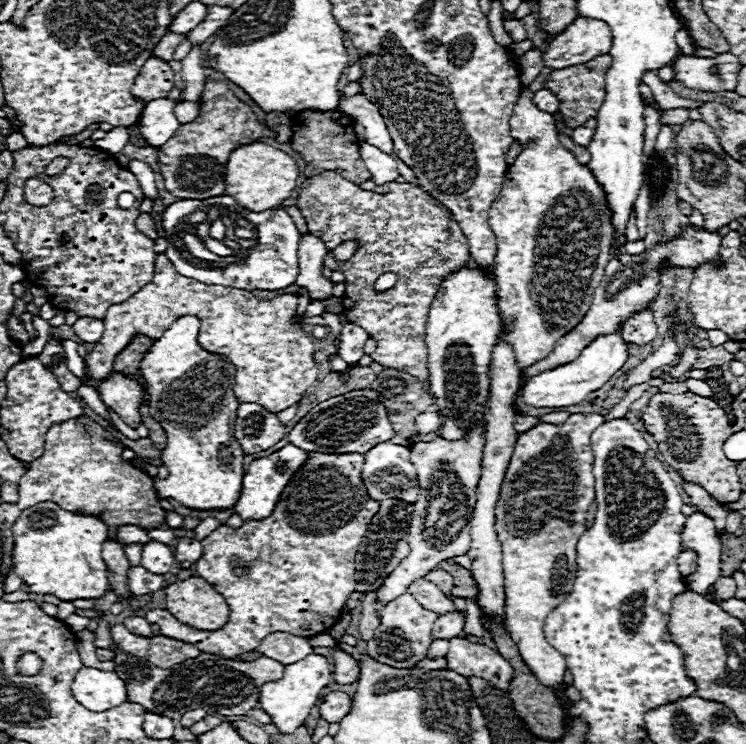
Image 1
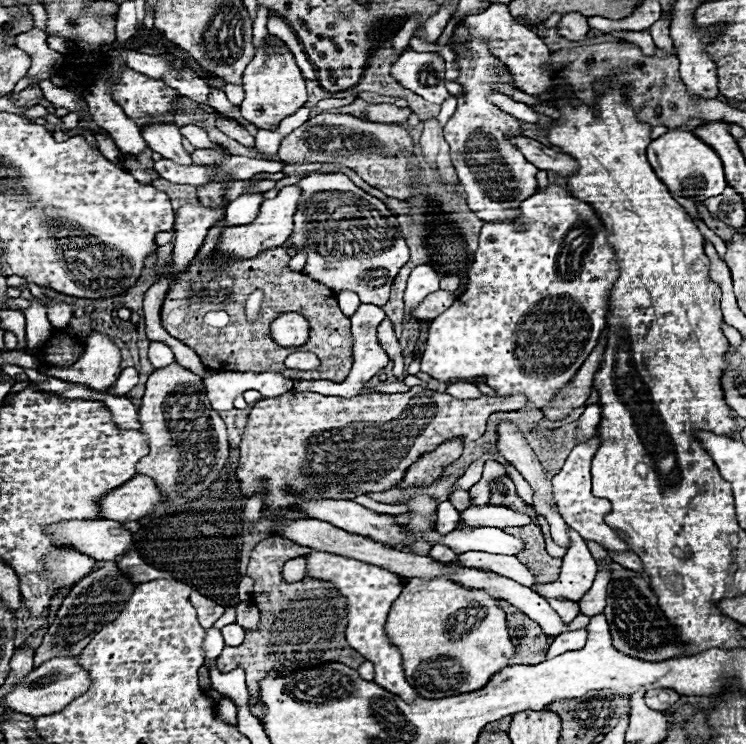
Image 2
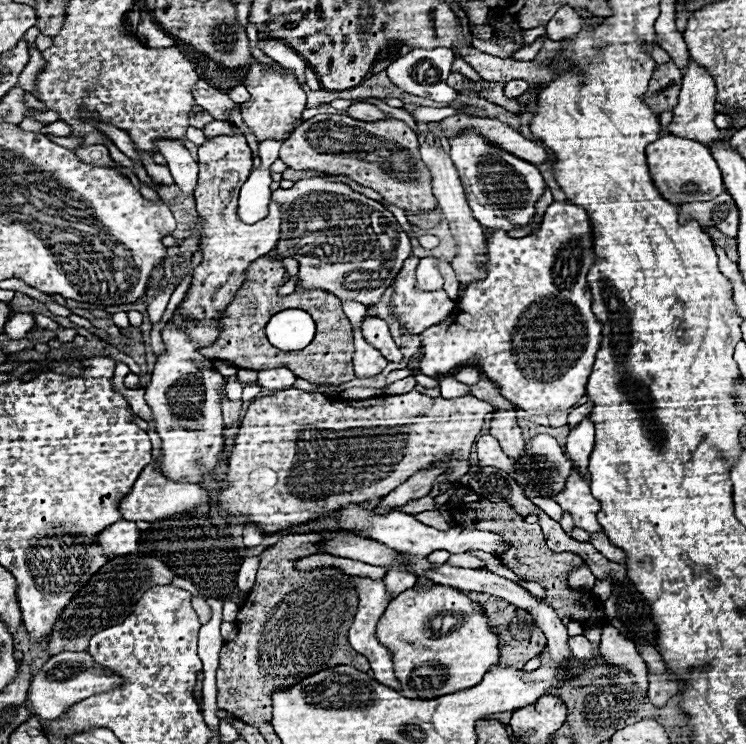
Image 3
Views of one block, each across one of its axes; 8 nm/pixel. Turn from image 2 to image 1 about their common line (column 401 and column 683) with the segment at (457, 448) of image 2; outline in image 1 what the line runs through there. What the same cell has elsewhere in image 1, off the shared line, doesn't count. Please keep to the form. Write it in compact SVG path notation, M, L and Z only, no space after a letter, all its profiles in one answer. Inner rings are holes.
M682 482L682 486L684 486L686 494L692 498L692 504L698 506L700 512L704 512L708 518L714 520L716 530L720 532L720 536L726 534L726 526L724 526L724 522L726 522L726 510L722 508L722 504L718 504L718 502L716 502L702 486L698 486L698 484Z

